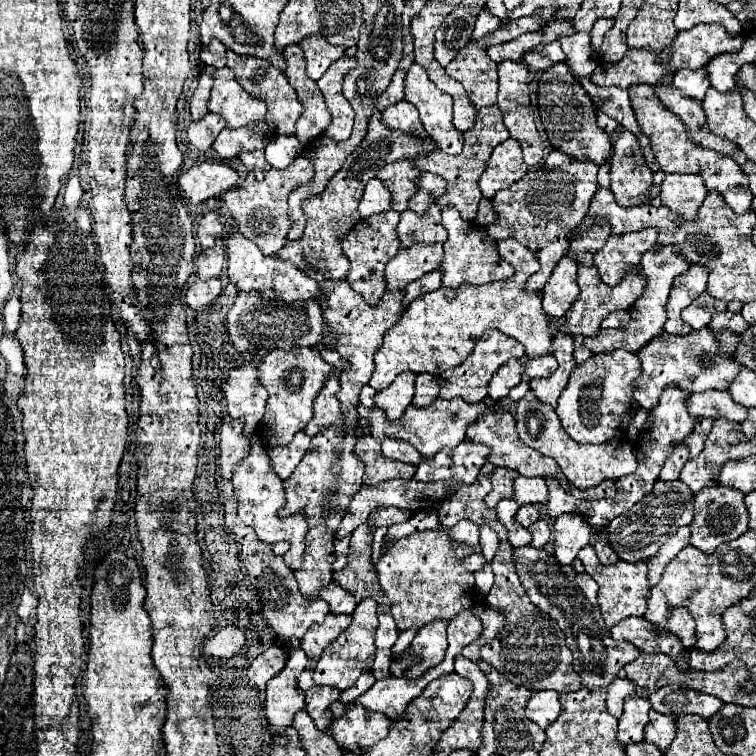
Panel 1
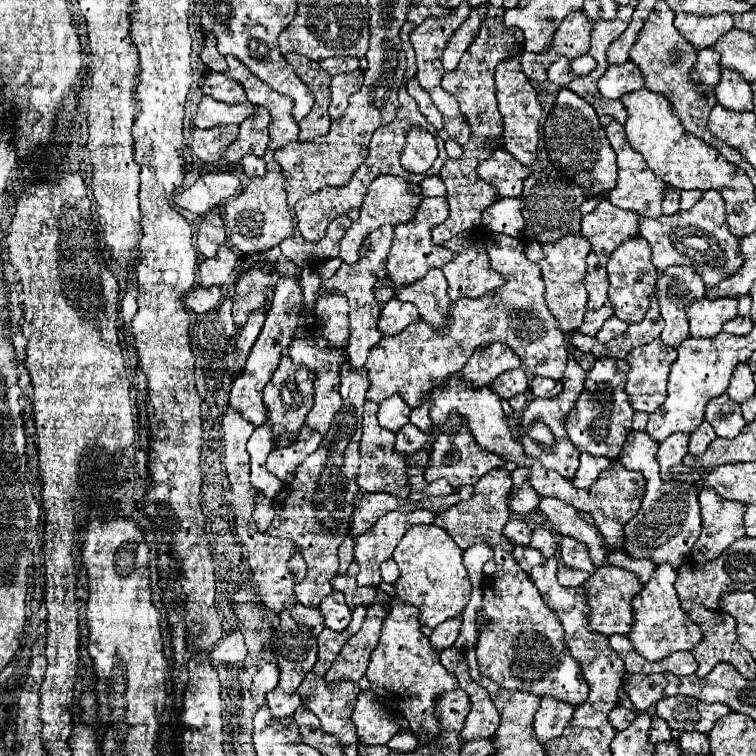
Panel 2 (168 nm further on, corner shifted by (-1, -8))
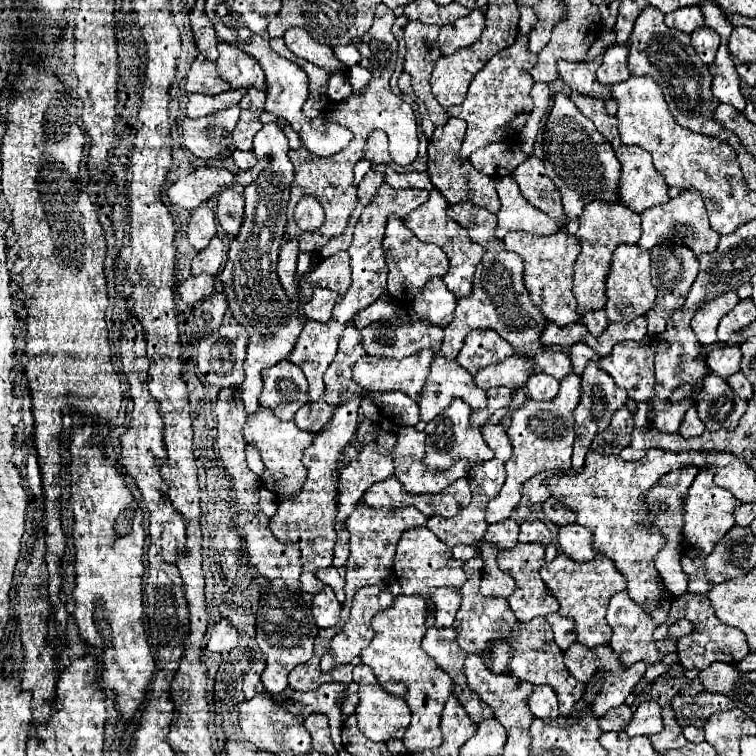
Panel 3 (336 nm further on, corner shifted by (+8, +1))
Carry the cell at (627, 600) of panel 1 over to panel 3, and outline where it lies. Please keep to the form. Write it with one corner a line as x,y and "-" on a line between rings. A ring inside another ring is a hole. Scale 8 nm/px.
558,554
552,562
544,564
540,576
552,596
560,602
558,614
574,620
576,640
588,648
610,642
610,626
606,624
606,608
616,592
626,590
624,576
614,568
612,560
606,556
596,556
590,562
576,562
566,554

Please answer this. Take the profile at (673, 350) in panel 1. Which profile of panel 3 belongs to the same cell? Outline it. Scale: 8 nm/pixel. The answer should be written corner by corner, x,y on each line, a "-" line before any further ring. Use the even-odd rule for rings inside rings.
646,340
646,342
622,342
616,344
612,354
598,358
598,368
602,368
604,372
608,372
618,388
624,388
628,392
628,398
636,400
636,402
648,402
654,396
654,342

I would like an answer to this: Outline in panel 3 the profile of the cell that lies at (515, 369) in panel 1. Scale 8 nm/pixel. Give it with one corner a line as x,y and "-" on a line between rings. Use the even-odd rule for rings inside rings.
514,354
504,362
490,364
476,372
474,384
482,390
494,386
508,386
512,390
526,386
528,378
534,374
534,362
522,354

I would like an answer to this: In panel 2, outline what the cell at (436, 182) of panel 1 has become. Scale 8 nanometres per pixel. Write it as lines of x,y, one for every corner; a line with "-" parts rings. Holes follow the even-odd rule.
431,175
421,181
421,193
423,193
423,197
445,197
447,189
439,175

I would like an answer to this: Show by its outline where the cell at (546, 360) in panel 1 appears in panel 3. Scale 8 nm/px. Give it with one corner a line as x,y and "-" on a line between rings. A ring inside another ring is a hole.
544,372
530,376
526,386
528,386
532,400
552,400
558,394
558,388
560,388
558,380
554,380
552,376
546,376

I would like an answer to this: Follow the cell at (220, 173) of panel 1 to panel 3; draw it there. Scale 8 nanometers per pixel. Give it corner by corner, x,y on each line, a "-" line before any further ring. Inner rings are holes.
198,168
196,172
180,178
168,188
168,198
172,204
194,210
210,196
218,194
234,182
234,174
226,168

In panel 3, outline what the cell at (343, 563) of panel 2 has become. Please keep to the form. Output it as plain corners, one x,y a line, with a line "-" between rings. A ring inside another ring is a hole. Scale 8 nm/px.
364,422
358,430
358,440
362,440
362,452
358,454
358,460
350,462
342,474
340,474
340,492
338,492
338,514
336,514
336,532
338,532
338,540
336,540
336,548
334,548
334,566
344,566
348,560
348,552
350,552
350,542
348,542
348,530
346,530
346,518
350,516
350,512
354,510
354,504
358,504
358,500
362,498
362,494
374,484
374,482
382,482
386,478
390,478
394,474
394,464
392,464
392,448
396,444
396,436
380,432
378,424
374,422

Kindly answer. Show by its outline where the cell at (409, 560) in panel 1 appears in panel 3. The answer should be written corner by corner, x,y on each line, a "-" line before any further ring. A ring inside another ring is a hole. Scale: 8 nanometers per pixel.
426,526
414,528
402,534
396,550
394,574
398,576
404,594
422,594
426,600
430,600
430,592
434,588
440,588
440,586
460,588
468,580
464,572
464,562
456,560
452,556
452,550
444,542
440,542
438,536
430,532

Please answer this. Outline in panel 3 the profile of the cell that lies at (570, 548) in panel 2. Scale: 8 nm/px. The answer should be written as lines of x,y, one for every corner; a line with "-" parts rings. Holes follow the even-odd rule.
568,524
566,528
560,528
558,532
558,544
566,556
572,560
592,560
596,558
596,548
592,546
592,532
588,528
582,528
580,524

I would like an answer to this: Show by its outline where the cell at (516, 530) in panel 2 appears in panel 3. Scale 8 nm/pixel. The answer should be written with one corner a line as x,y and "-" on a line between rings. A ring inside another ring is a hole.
508,518
502,524
488,526
482,542
494,544
498,550
508,550
508,548
514,548
518,544
518,530
520,530
520,524
512,518

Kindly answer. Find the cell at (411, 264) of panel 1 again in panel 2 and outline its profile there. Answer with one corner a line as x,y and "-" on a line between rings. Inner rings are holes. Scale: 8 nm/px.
431,269
427,275
415,283
401,285
401,289
395,289
395,299
399,301
409,301
417,307
420,318
437,329
443,327
445,315
447,315
447,305
451,299
447,297
447,281
441,273
441,269

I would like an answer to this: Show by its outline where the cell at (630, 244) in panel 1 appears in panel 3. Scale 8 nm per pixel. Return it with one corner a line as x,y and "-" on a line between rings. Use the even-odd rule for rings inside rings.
620,244
612,256
612,270
606,280
606,292
606,314
610,322
632,322
638,316
646,316
656,302
656,288
650,282
650,252
640,250
634,244

